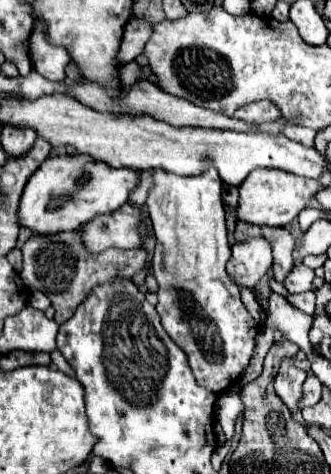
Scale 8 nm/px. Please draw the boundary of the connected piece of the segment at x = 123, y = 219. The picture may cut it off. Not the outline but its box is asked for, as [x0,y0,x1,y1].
[78,200,142,254]

